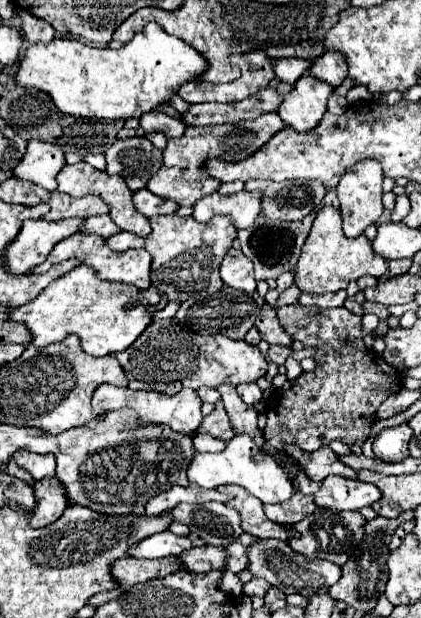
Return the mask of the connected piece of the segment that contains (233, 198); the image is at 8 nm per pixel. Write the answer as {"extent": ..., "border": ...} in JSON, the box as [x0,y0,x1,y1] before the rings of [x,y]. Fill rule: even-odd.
{"extent":[193,191,261,229],"border":[[[239,191],[233,195],[211,193],[193,205],[193,217],[197,221],[209,221],[215,215],[231,215],[237,229],[247,229],[261,213],[261,191]]]}

